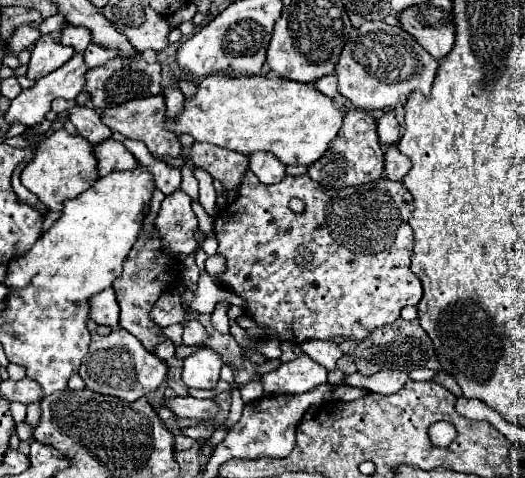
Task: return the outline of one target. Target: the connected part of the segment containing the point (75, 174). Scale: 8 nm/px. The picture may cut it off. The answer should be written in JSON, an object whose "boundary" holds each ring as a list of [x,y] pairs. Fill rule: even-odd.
{"boundary":[[[65,129],[53,131],[37,149],[35,159],[23,169],[21,183],[37,195],[37,199],[49,211],[61,211],[65,199],[75,199],[79,193],[87,191],[99,179],[97,157],[93,153],[93,145],[83,137],[73,137]]]}

